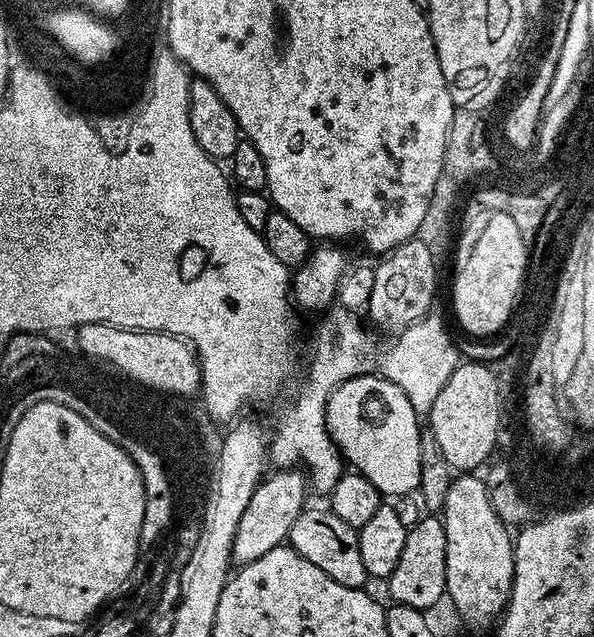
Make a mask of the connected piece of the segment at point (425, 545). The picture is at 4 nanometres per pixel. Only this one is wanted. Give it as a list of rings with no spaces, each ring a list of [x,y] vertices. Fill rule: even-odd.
[[[425,515],[422,521],[408,526],[409,534],[403,543],[403,552],[399,555],[399,563],[395,563],[395,571],[387,579],[389,585],[389,601],[429,611],[445,597],[445,580],[447,579],[447,535],[445,522],[440,516]]]

